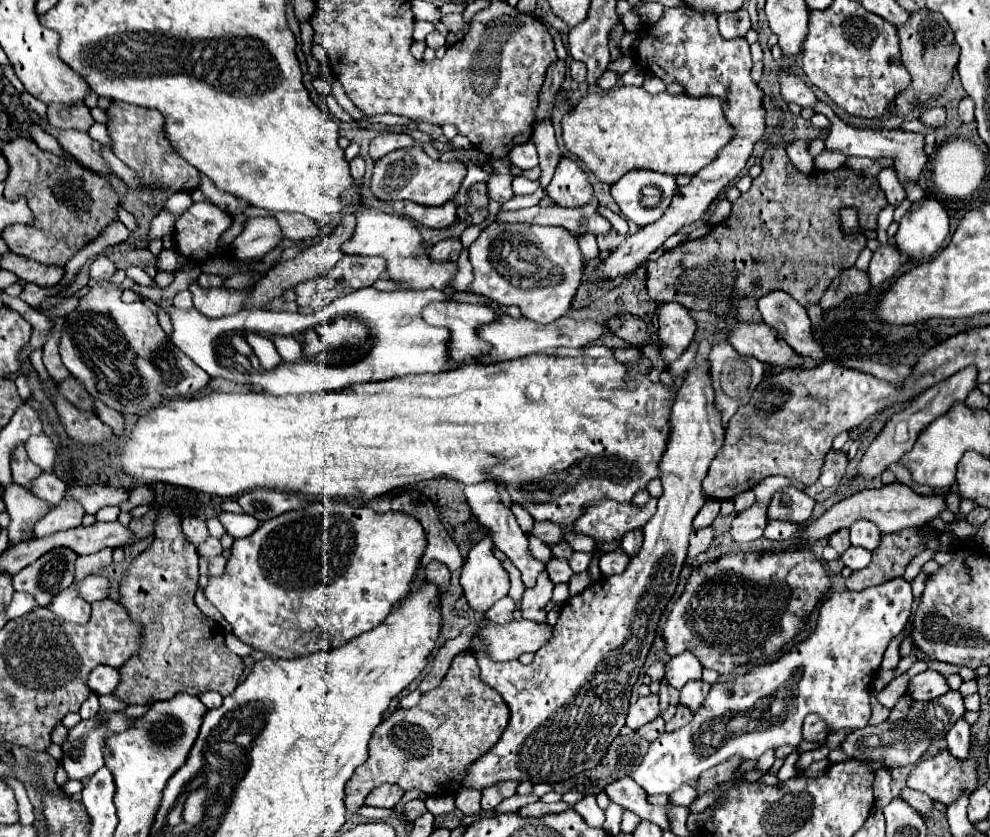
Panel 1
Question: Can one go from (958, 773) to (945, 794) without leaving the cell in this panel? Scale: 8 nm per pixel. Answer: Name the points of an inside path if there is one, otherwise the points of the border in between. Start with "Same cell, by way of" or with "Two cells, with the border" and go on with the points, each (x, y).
Same cell, by way of (940, 788), (944, 794)

